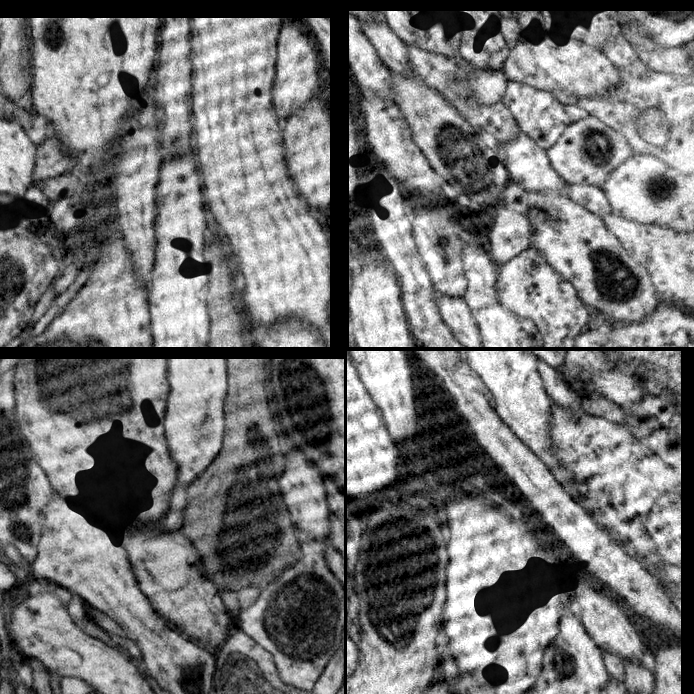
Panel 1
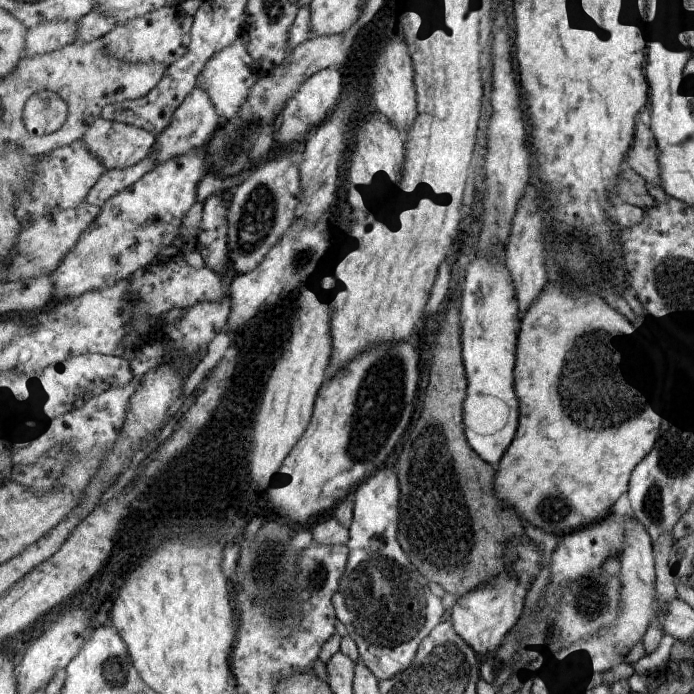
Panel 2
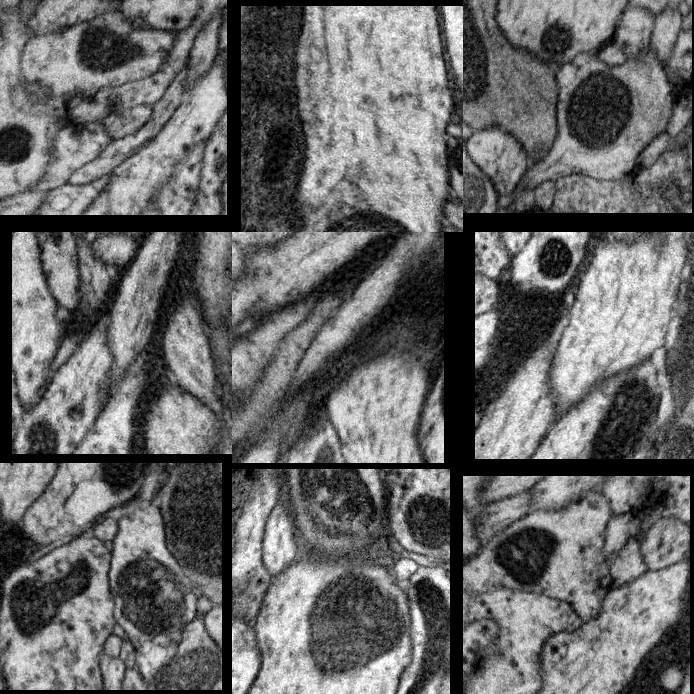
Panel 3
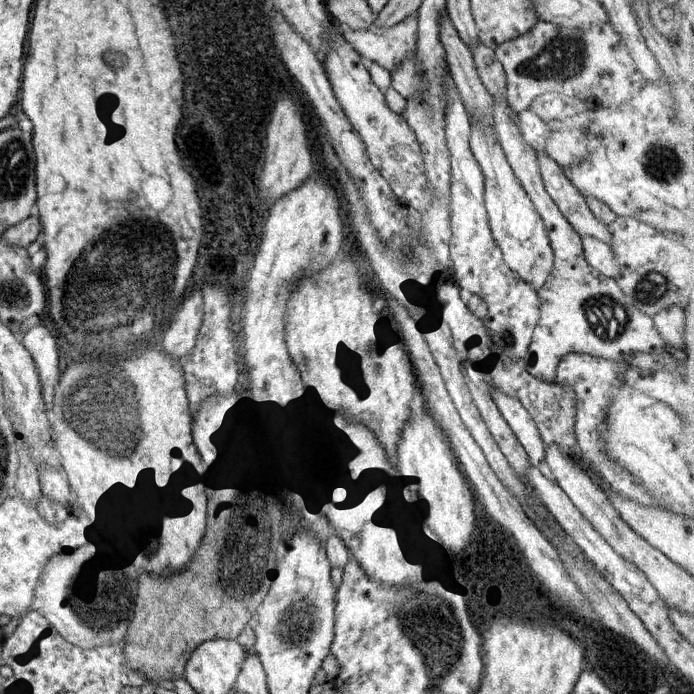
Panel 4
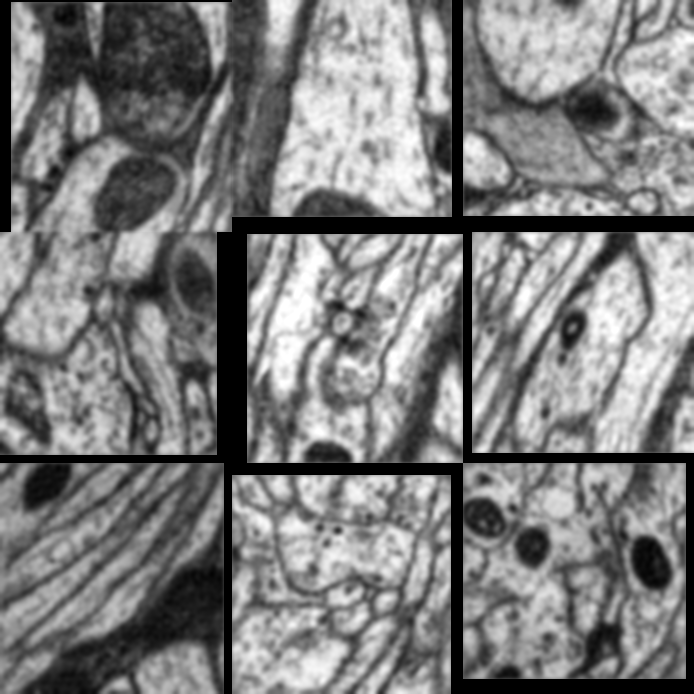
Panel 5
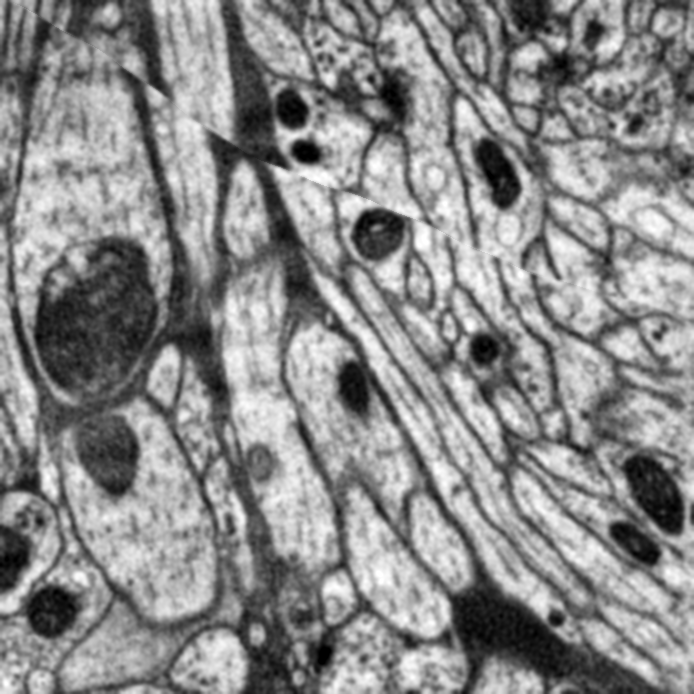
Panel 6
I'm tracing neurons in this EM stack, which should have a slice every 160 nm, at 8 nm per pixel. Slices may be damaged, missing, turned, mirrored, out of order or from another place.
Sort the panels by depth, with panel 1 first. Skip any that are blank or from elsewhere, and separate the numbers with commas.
1, 2, 3, 4, 5, 6

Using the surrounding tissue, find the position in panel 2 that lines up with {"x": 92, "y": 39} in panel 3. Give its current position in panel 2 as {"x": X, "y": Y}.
{"x": 100, "y": 52}

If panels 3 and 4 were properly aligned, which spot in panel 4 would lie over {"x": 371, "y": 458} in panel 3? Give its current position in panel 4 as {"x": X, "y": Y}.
{"x": 531, "y": 691}

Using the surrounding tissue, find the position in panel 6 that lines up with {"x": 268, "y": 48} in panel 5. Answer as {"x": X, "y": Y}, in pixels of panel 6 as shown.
{"x": 209, "y": 90}

